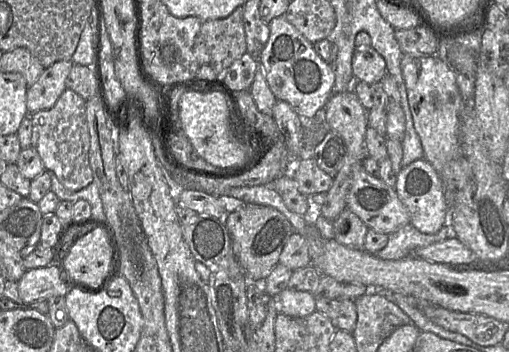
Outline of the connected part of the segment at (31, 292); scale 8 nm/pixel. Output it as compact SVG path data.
M56 263L26 270L18 281L18 293L23 303L47 301L52 296L64 297L69 290L70 288L60 279Z

